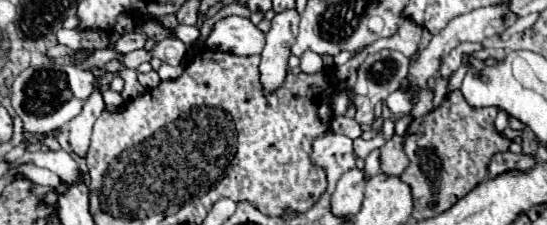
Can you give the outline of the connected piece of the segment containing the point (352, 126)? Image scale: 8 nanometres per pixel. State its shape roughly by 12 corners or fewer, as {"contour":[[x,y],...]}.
{"contour":[[332,118],[332,132],[360,138],[362,128],[354,118]]}

